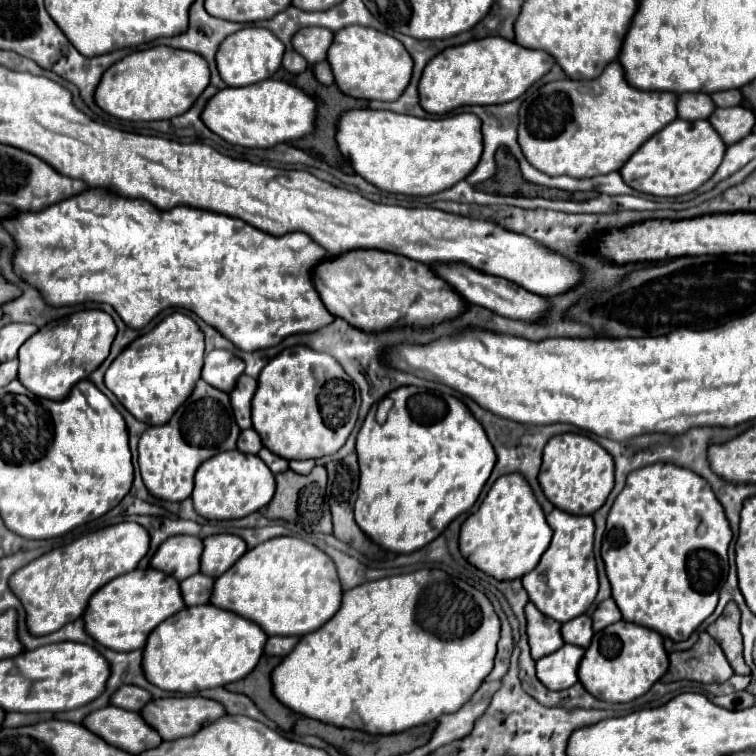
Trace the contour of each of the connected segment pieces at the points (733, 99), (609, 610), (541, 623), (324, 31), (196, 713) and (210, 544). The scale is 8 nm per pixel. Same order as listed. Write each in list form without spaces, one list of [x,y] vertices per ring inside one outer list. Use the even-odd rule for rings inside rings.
[[[726,90],[726,92],[714,92],[712,100],[718,108],[730,108],[730,106],[740,106],[744,96],[740,90]]]
[[[608,598],[598,604],[598,608],[592,614],[592,620],[594,620],[594,630],[602,630],[604,626],[610,626],[612,622],[622,620],[622,614],[620,614],[616,602],[612,598]]]
[[[532,602],[526,604],[526,618],[528,618],[528,642],[534,660],[548,656],[556,648],[564,646],[564,638],[560,634],[562,624],[544,616]]]
[[[304,28],[296,32],[296,38],[292,38],[292,46],[310,64],[316,64],[326,60],[332,40],[334,40],[334,32],[328,28]]]
[[[158,698],[146,704],[140,712],[164,740],[176,740],[196,734],[212,722],[226,716],[226,708],[210,698]]]
[[[216,534],[204,538],[204,554],[202,554],[202,566],[200,572],[218,578],[224,574],[230,566],[234,566],[240,556],[246,552],[246,542],[240,536],[234,534]]]

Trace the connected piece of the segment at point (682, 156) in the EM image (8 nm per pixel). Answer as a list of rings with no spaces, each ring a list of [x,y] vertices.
[[[676,118],[672,124],[662,128],[658,134],[654,134],[648,142],[644,142],[638,152],[624,164],[620,170],[624,182],[632,186],[638,192],[646,192],[652,196],[682,196],[688,192],[694,192],[704,182],[712,178],[712,174],[718,170],[720,162],[724,160],[726,144],[712,130],[712,124],[706,120],[680,120]]]

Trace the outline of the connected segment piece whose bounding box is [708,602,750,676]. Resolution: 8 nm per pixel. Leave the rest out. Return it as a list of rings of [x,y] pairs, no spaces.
[[[728,602],[722,616],[708,626],[708,634],[722,646],[734,674],[750,674],[750,668],[742,656],[742,634],[740,634],[740,610],[736,602]]]

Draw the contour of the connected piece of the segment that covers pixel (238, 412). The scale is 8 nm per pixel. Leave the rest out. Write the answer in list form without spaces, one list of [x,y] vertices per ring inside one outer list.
[[[242,374],[234,386],[234,390],[230,392],[230,402],[232,402],[232,410],[236,416],[238,426],[244,428],[252,428],[252,420],[250,420],[250,400],[256,392],[258,382],[246,374]]]

